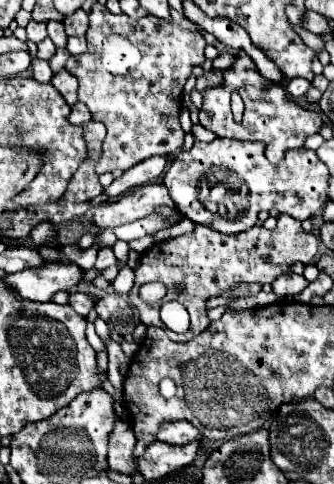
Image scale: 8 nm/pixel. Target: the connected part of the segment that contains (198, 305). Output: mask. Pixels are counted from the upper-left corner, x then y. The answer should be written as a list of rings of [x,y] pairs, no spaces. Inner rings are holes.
[[[280,215],[278,225],[272,231],[256,225],[256,227],[252,227],[244,233],[236,233],[236,235],[224,235],[224,233],[218,233],[204,225],[196,225],[190,233],[184,233],[180,237],[174,237],[174,239],[168,239],[162,243],[154,243],[142,255],[140,265],[134,271],[136,283],[130,291],[130,303],[138,309],[140,321],[144,325],[162,327],[172,341],[188,341],[210,325],[210,321],[206,317],[206,299],[208,297],[224,293],[238,283],[260,283],[260,285],[272,283],[274,277],[278,277],[280,273],[288,273],[290,265],[294,261],[300,261],[304,265],[312,263],[316,257],[316,251],[318,251],[316,245],[318,245],[316,235],[310,231],[304,231],[302,223],[294,221],[290,215]],[[262,257],[270,257],[270,261],[264,261]],[[146,281],[160,281],[168,287],[168,293],[164,295],[162,303],[178,301],[186,307],[186,311],[190,313],[190,329],[184,335],[174,335],[172,331],[166,329],[166,325],[160,321],[160,305],[148,305],[138,297],[138,289]],[[176,283],[184,283],[186,291],[176,293],[174,291]]]

